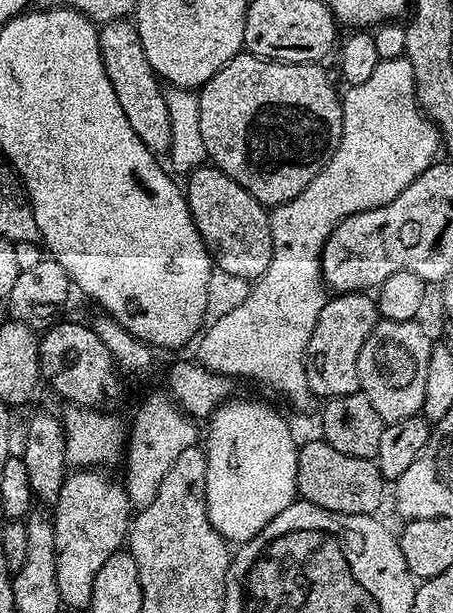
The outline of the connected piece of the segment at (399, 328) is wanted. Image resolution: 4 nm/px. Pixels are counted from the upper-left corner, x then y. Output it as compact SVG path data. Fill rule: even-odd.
M382 319L369 332L357 360L359 389L369 396L369 404L377 408L384 423L414 418L422 411L425 400L425 375L429 369L429 352L433 339L419 327L418 321Z

